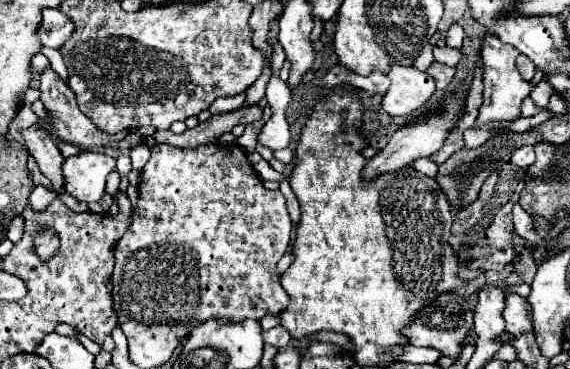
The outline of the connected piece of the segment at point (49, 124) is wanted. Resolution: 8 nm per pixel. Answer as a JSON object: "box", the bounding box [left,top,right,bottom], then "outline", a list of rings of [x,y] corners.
{"box":[41,67,129,147],"outline":[[[47,67],[43,73],[41,73],[41,101],[43,105],[47,107],[49,111],[49,117],[41,119],[41,127],[53,137],[53,139],[61,139],[61,141],[67,141],[67,143],[73,143],[73,145],[81,145],[81,147],[103,147],[105,143],[109,141],[121,141],[129,131],[119,131],[117,135],[107,135],[105,131],[99,131],[91,119],[87,119],[79,107],[77,107],[77,101],[75,101],[75,93],[67,87],[67,83],[61,81],[61,77],[51,69]]]}

